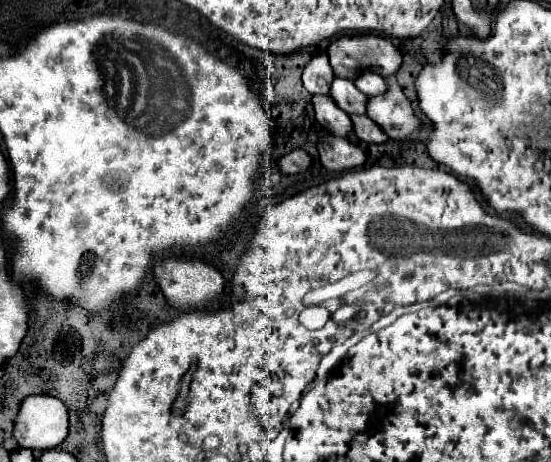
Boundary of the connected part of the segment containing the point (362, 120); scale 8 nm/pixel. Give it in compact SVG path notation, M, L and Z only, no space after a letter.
M352 115L352 123L354 123L354 133L358 139L364 139L366 143L388 143L388 135L366 115Z

